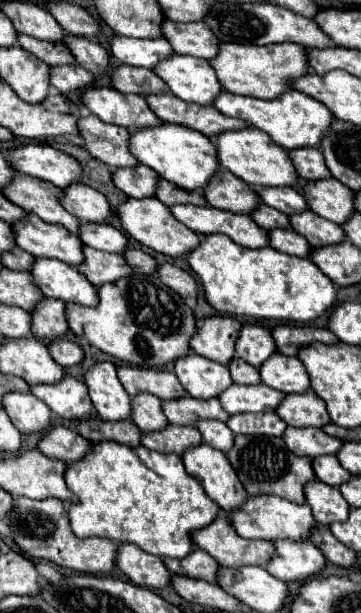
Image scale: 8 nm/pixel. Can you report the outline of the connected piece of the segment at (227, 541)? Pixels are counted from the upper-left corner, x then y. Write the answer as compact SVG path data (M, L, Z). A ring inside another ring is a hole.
M219 515L209 527L191 533L193 543L207 551L223 567L243 567L243 565L261 565L271 559L273 543L261 539L241 539L233 533L229 521Z

